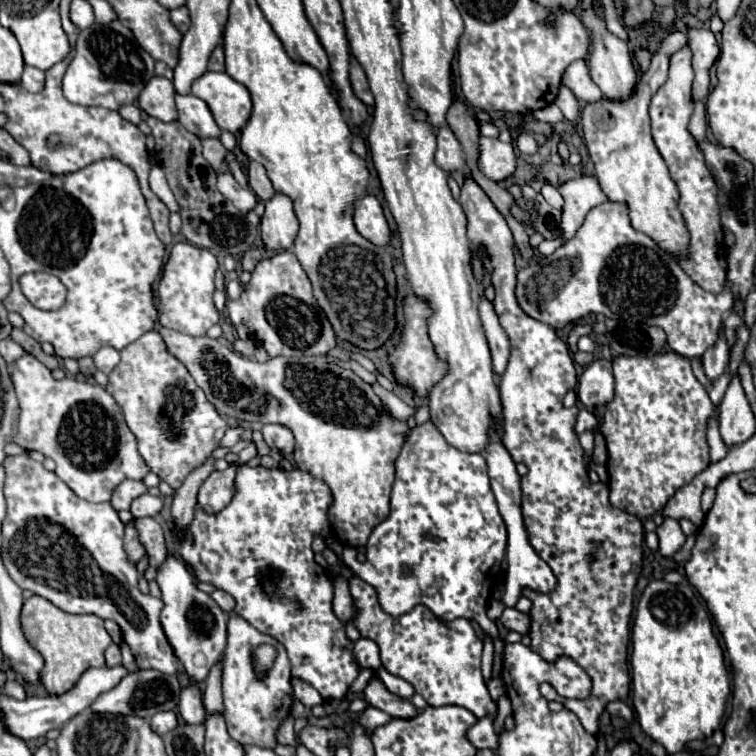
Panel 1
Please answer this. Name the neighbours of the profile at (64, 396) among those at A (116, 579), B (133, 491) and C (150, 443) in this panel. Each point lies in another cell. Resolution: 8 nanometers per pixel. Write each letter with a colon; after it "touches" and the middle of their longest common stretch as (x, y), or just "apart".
A: touches (74, 492)
B: touches (120, 483)
C: touches (128, 427)

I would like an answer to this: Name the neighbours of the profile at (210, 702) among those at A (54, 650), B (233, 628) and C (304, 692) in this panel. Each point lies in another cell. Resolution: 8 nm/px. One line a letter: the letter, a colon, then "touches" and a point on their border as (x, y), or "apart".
A: apart
B: touches (221, 685)
C: apart

